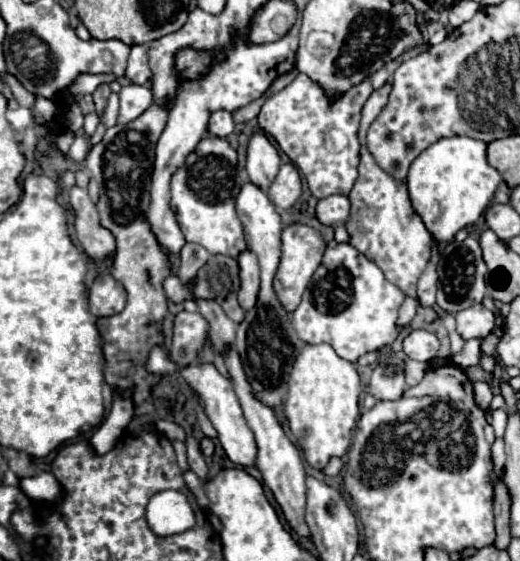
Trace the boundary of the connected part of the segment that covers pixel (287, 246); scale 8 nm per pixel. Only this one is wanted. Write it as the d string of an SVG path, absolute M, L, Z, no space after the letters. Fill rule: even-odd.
M303 223L285 225L281 239L283 239L283 255L281 255L281 263L279 263L273 285L275 285L275 293L277 293L279 301L285 305L285 309L293 311L293 309L297 309L297 305L301 301L301 293L305 291L311 275L319 267L323 251L325 251L327 245L325 245L325 241L323 241L323 237L317 229L303 225Z

